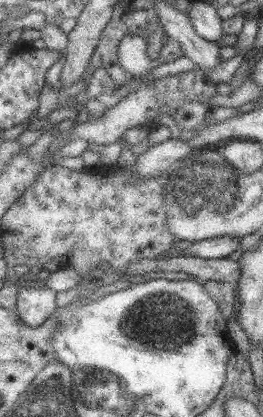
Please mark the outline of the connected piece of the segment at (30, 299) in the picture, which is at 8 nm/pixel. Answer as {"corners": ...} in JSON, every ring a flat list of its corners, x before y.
{"corners":[[44,287,20,288,16,310,20,319,29,326,41,326,58,308,55,290]]}

